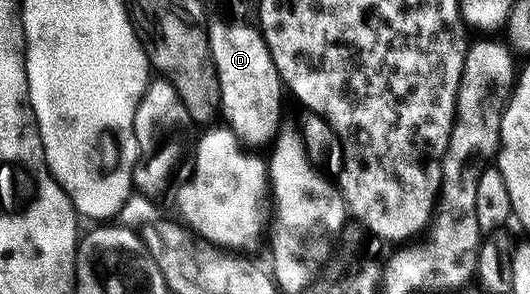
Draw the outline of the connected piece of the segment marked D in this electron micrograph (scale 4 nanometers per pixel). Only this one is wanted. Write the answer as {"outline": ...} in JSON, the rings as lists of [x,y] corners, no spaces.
{"outline":[[[211,19],[208,24],[210,53],[216,66],[222,107],[220,116],[243,145],[269,145],[278,135],[282,120],[284,85],[261,31],[246,24]]]}

